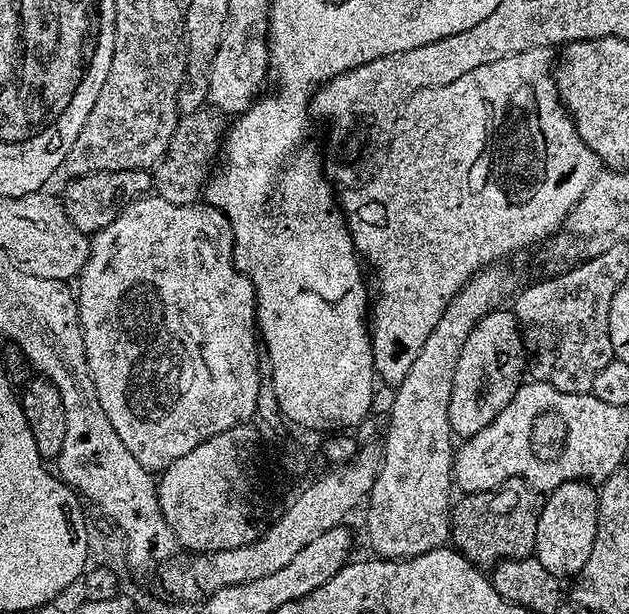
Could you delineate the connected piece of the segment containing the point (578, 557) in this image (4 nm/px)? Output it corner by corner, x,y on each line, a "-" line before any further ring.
570,480
557,486
543,500
541,518
537,522
537,542
534,557
554,576
574,577
585,566
593,550
593,538
597,538
597,514
599,493
590,483

